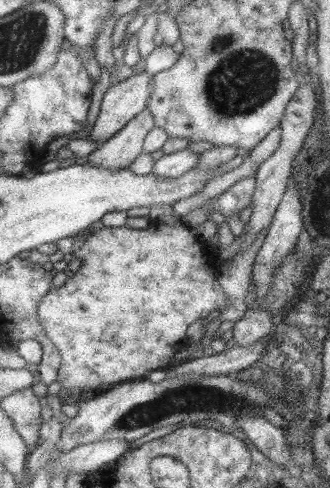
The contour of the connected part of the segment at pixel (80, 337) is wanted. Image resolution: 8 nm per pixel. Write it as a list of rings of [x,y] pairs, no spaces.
[[[151,222],[146,229],[134,229],[127,224],[120,227],[102,227],[97,231],[87,229],[80,231],[74,238],[72,245],[72,254],[74,258],[81,258],[81,267],[74,272],[73,276],[68,277],[65,284],[61,287],[52,287],[46,293],[46,296],[40,300],[38,304],[38,319],[40,325],[44,327],[44,333],[50,337],[50,341],[54,346],[58,347],[58,352],[62,355],[62,360],[58,369],[57,379],[62,388],[72,392],[74,395],[80,393],[104,391],[107,388],[129,381],[132,379],[145,378],[147,373],[154,369],[166,369],[170,365],[170,359],[181,346],[188,342],[186,330],[192,322],[205,318],[208,314],[212,314],[214,310],[222,311],[228,306],[228,297],[224,293],[224,289],[220,286],[217,275],[212,274],[212,268],[216,269],[214,263],[214,254],[202,251],[203,243],[198,238],[197,230],[185,225],[184,223],[176,223],[175,225]]]

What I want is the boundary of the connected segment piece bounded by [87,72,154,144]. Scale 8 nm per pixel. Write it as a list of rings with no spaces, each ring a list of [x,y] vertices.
[[[144,72],[112,83],[104,93],[99,114],[87,139],[102,144],[127,128],[133,118],[146,109],[146,102],[154,88],[152,83],[153,76]]]

